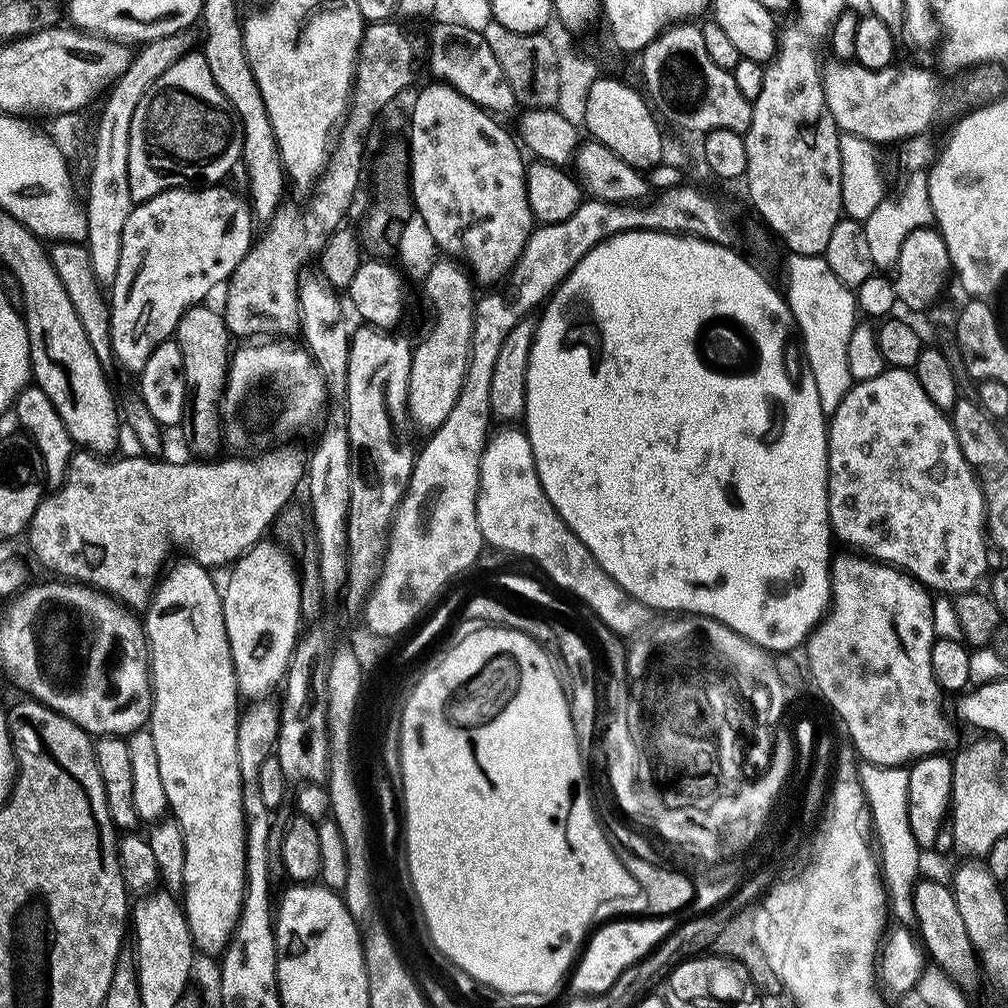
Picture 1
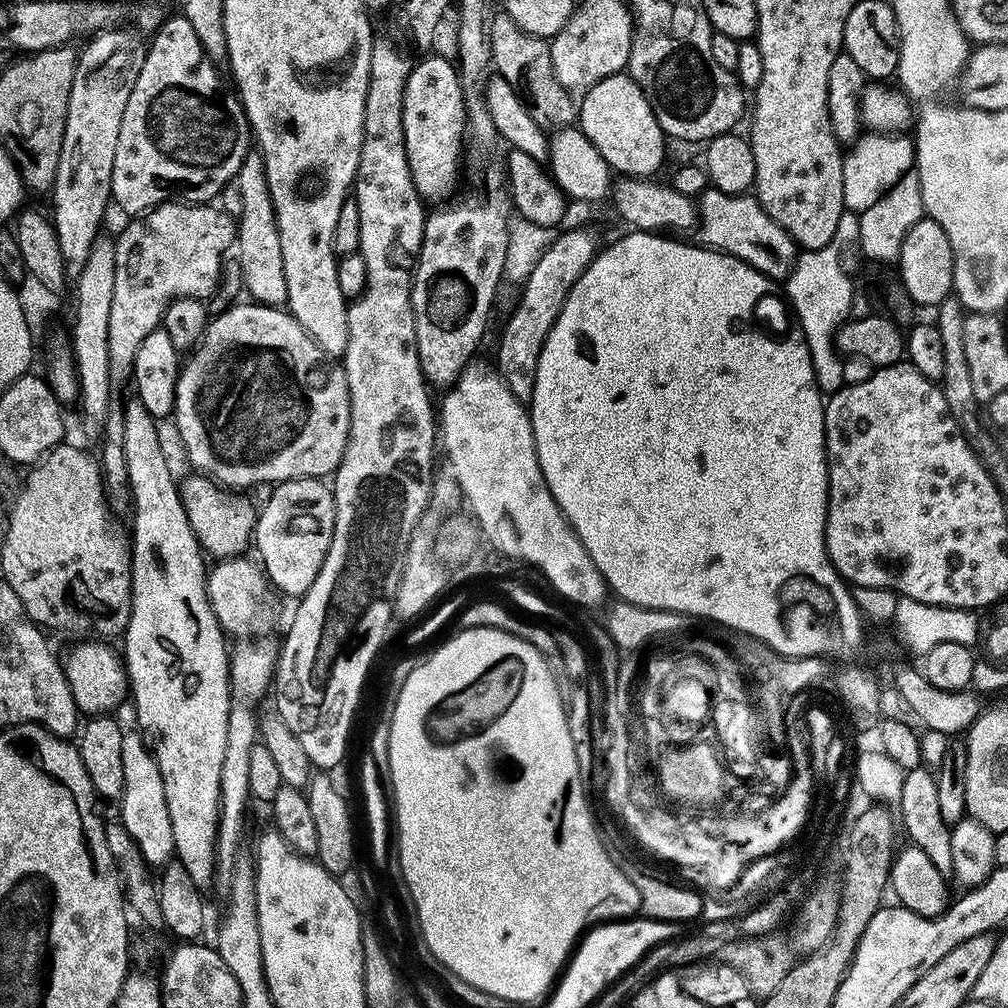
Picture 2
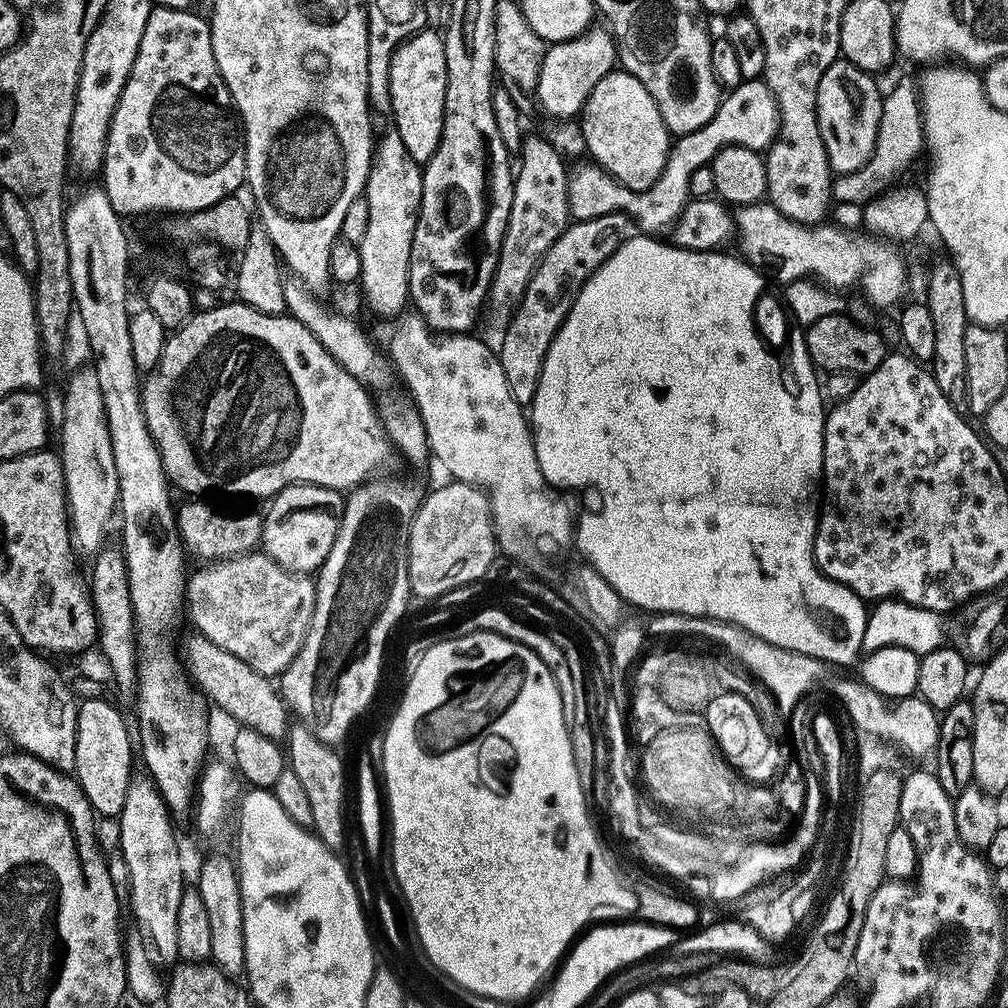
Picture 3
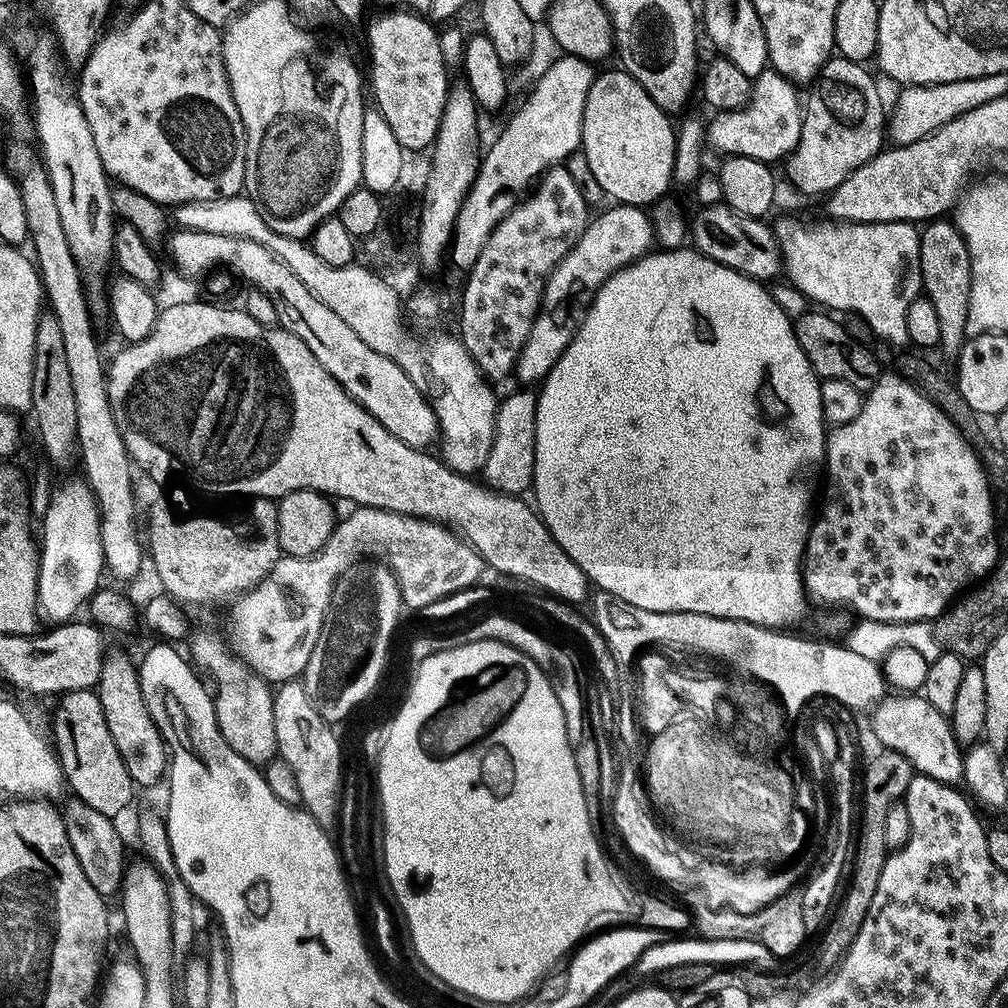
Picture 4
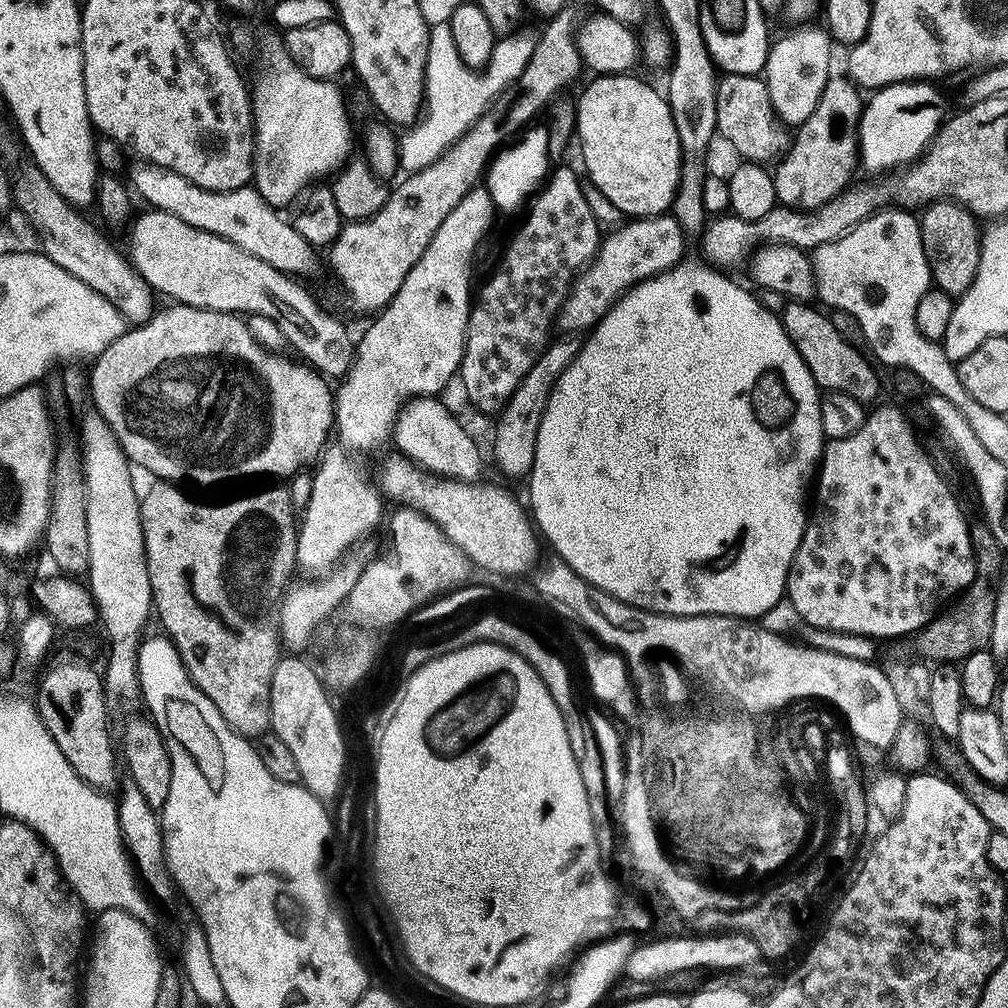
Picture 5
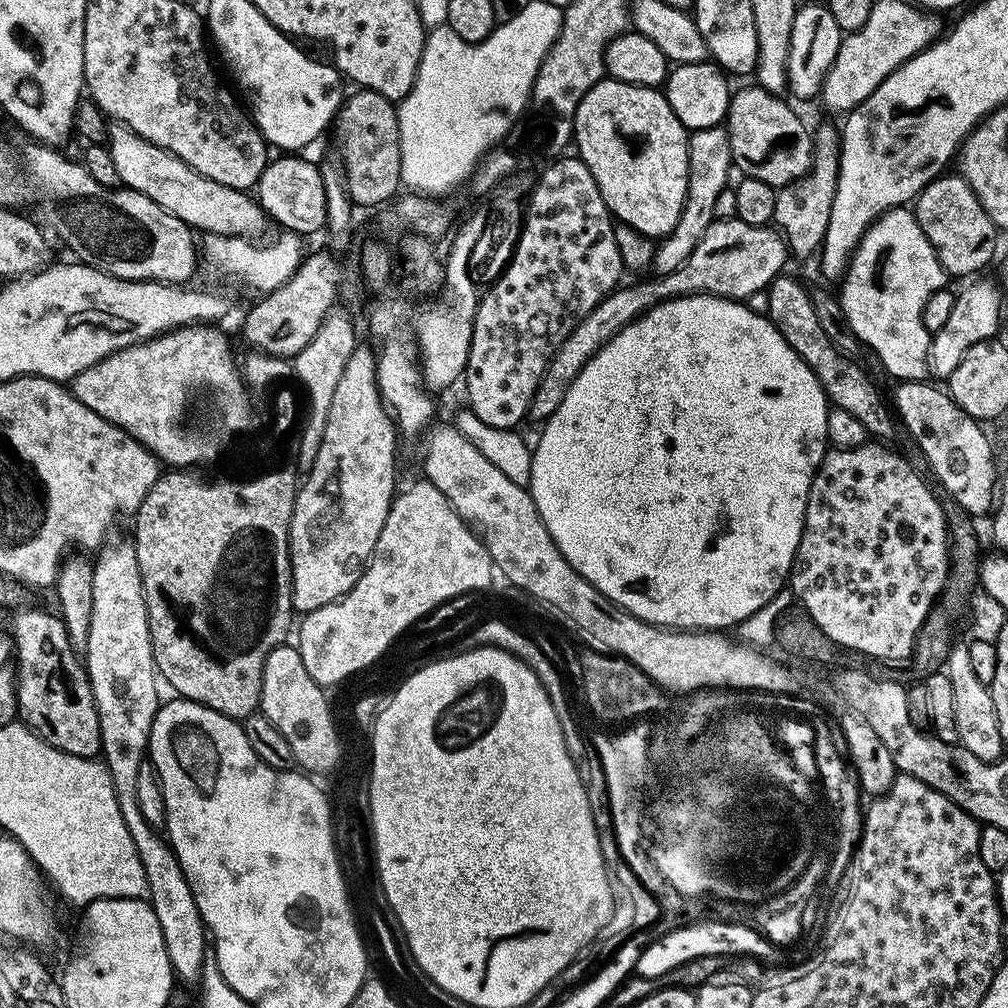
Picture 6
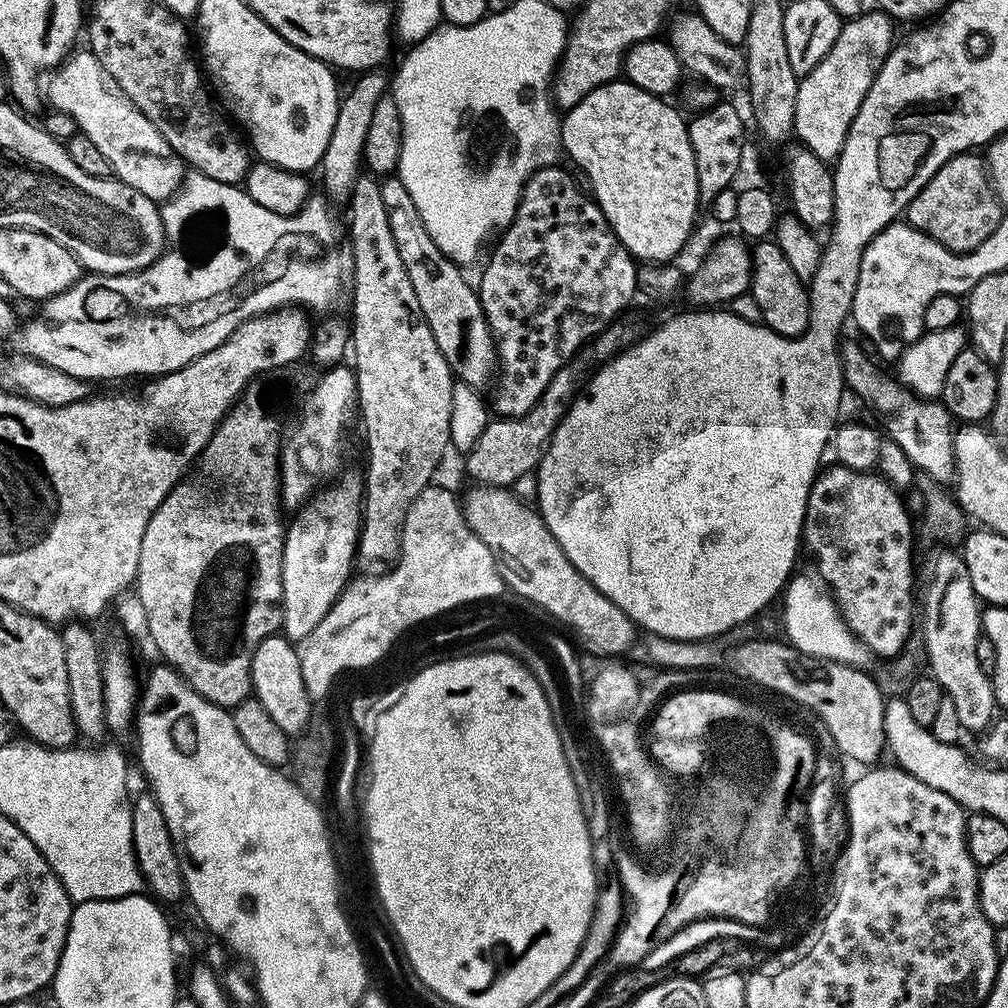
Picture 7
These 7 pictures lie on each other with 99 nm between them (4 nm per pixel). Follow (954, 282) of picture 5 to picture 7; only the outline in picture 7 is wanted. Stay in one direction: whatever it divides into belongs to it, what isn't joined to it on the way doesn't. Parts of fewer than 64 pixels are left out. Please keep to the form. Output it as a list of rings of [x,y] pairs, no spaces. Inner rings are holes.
[[[976,154],[951,156],[926,182],[926,186],[910,202],[906,213],[907,223],[919,232],[925,232],[952,252],[970,252],[982,246],[990,234],[999,226],[1002,219],[1002,205],[992,188],[986,164]]]

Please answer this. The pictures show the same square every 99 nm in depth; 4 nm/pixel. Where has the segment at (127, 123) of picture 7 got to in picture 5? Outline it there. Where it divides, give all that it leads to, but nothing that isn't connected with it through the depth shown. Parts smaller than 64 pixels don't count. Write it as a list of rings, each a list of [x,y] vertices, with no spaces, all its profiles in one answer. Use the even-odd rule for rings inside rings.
[[[147,162],[139,165],[132,172],[131,187],[135,195],[145,200],[157,212],[174,214],[174,218],[182,218],[195,228],[206,230],[210,234],[218,234],[234,246],[254,254],[254,258],[262,258],[270,266],[293,278],[305,278],[316,268],[317,249],[302,234],[298,234],[295,223],[280,217],[281,213],[260,197],[255,187],[245,186],[229,192],[211,192],[199,188],[194,182],[182,178],[177,172],[168,168],[157,168]]]

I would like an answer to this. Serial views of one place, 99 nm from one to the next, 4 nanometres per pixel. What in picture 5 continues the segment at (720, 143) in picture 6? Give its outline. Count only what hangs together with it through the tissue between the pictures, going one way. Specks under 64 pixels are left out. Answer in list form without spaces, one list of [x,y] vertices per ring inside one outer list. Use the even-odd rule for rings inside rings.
[[[671,214],[632,218],[615,232],[607,233],[600,241],[595,260],[573,280],[568,296],[556,315],[555,327],[561,328],[559,331],[564,334],[584,334],[595,328],[613,304],[634,285],[670,270],[685,259],[684,243],[683,228]]]

